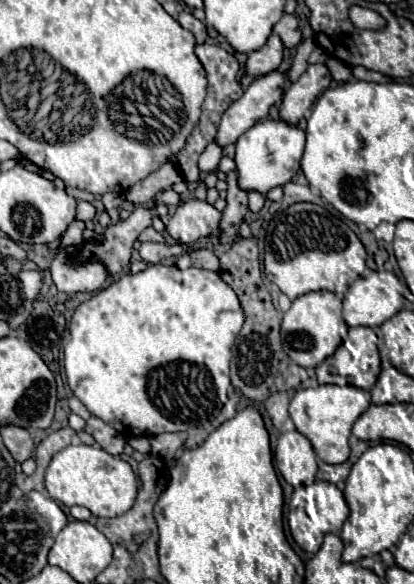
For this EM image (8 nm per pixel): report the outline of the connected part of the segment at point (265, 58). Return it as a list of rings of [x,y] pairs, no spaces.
[[[270,35],[266,45],[254,53],[248,55],[248,61],[246,61],[246,71],[248,75],[266,75],[274,69],[280,67],[282,63],[282,57],[284,57],[284,45],[280,41],[278,35]]]

